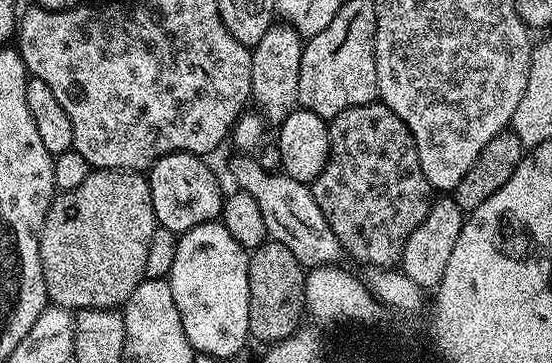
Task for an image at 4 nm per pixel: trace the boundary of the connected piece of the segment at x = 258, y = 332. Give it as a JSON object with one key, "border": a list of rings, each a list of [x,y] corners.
{"border":[[[265,240],[248,259],[250,280],[250,328],[249,335],[263,344],[281,342],[294,331],[301,329],[300,317],[305,317],[306,268],[286,248],[286,244]]]}

